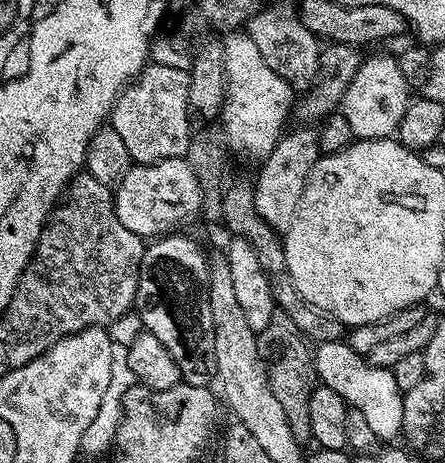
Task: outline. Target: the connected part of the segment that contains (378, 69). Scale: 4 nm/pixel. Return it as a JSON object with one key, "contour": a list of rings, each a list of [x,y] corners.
{"contour":[[[379,52],[376,58],[364,57],[357,76],[347,85],[341,112],[349,120],[349,128],[356,139],[390,138],[398,131],[407,111],[409,84],[401,76],[398,57]]]}

